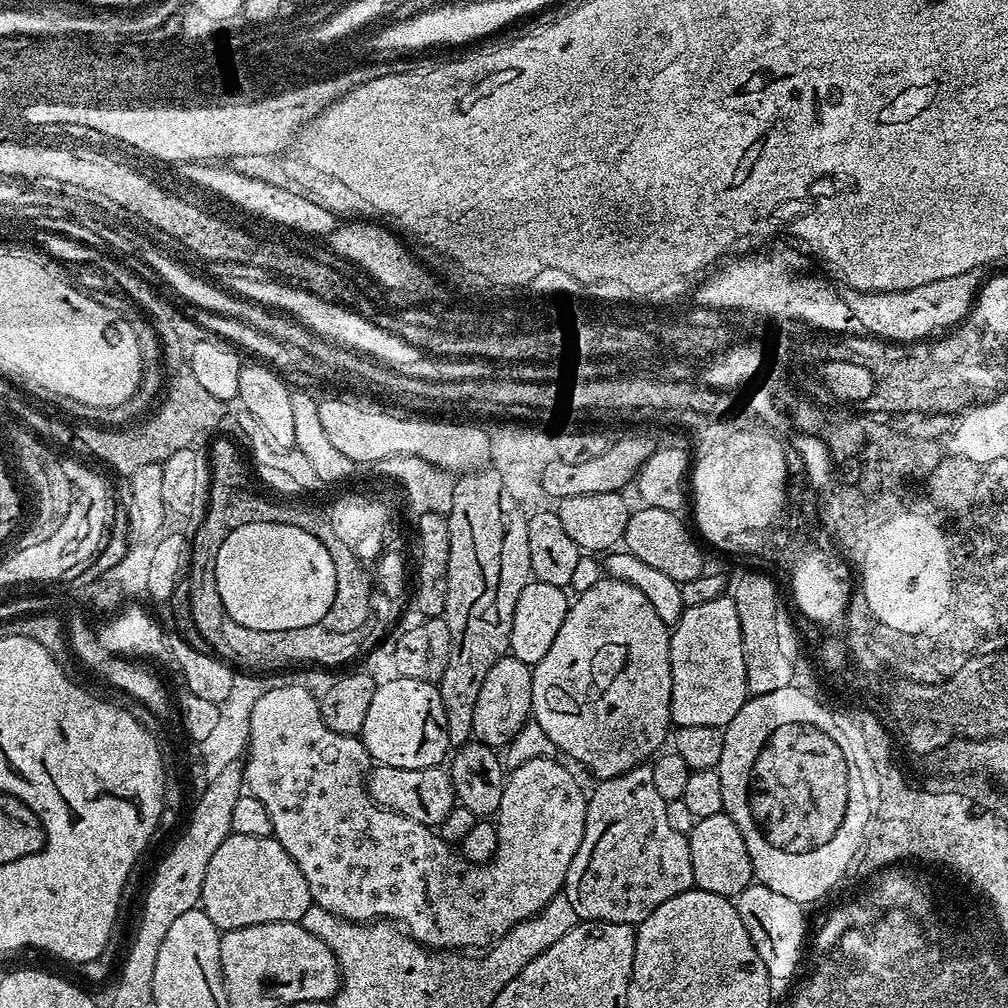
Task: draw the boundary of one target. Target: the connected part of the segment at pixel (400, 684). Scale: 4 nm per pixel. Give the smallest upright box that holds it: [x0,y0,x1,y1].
[358,676,450,770]

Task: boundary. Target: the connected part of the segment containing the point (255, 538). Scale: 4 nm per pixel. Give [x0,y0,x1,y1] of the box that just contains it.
[216,520,336,632]

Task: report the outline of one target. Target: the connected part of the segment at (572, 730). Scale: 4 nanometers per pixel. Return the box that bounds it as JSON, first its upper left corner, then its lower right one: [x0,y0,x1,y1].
[532,578,673,778]

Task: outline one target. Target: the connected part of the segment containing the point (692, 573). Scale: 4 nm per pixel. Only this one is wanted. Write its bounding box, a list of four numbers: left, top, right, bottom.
[622,506,706,585]

